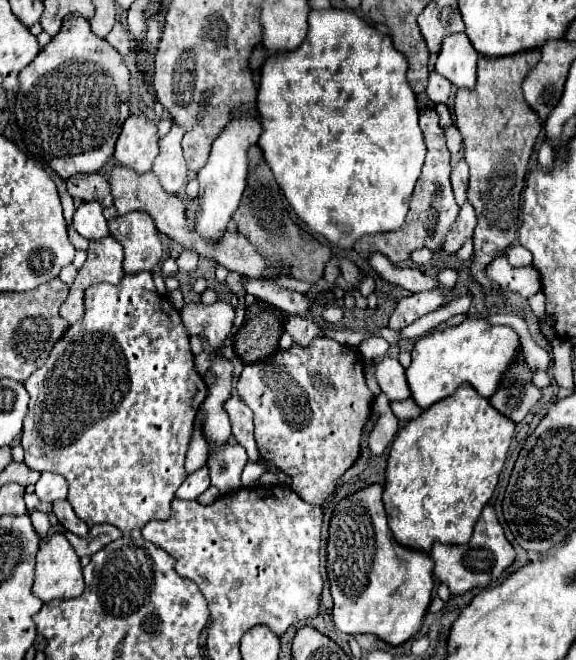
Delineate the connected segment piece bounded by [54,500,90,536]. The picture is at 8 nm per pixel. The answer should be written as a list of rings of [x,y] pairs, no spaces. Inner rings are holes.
[[[56,500],[56,502],[54,502],[54,514],[56,514],[58,522],[60,522],[66,530],[70,530],[72,534],[76,534],[76,536],[86,536],[86,534],[88,534],[88,530],[90,530],[88,524],[82,522],[82,520],[76,516],[76,512],[72,510],[72,506],[70,506],[68,500]]]

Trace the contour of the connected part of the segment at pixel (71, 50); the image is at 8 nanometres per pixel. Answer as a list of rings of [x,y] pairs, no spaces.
[[[68,14],[60,32],[46,44],[40,54],[20,72],[20,90],[16,94],[16,120],[22,128],[28,152],[56,170],[64,180],[72,172],[98,172],[114,154],[120,128],[128,118],[130,100],[130,72],[122,56],[90,30],[90,22],[80,14]]]

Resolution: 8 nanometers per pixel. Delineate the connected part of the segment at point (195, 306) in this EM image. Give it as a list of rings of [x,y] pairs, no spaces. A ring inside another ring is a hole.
[[[188,302],[180,311],[180,316],[188,335],[204,336],[214,352],[220,350],[222,342],[232,334],[232,320],[234,308],[226,302],[202,304],[202,302]]]

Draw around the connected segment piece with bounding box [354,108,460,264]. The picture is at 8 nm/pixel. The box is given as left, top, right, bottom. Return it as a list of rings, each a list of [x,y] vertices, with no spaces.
[[[428,108],[428,110],[424,110],[420,114],[420,128],[422,128],[422,134],[424,134],[424,142],[426,142],[428,154],[426,154],[426,162],[424,162],[422,174],[418,178],[418,184],[414,188],[412,200],[410,200],[410,210],[408,210],[406,222],[402,224],[402,228],[392,230],[388,234],[368,234],[368,236],[360,238],[354,244],[354,250],[364,260],[368,260],[368,256],[372,252],[380,252],[392,264],[400,264],[400,262],[406,262],[414,250],[424,248],[424,246],[428,246],[432,252],[440,252],[448,230],[450,230],[452,222],[458,216],[460,208],[456,206],[454,196],[452,196],[452,188],[448,184],[450,152],[448,152],[446,142],[444,142],[444,132],[442,132],[442,128],[438,124],[438,116],[436,116],[436,112],[432,108]]]

